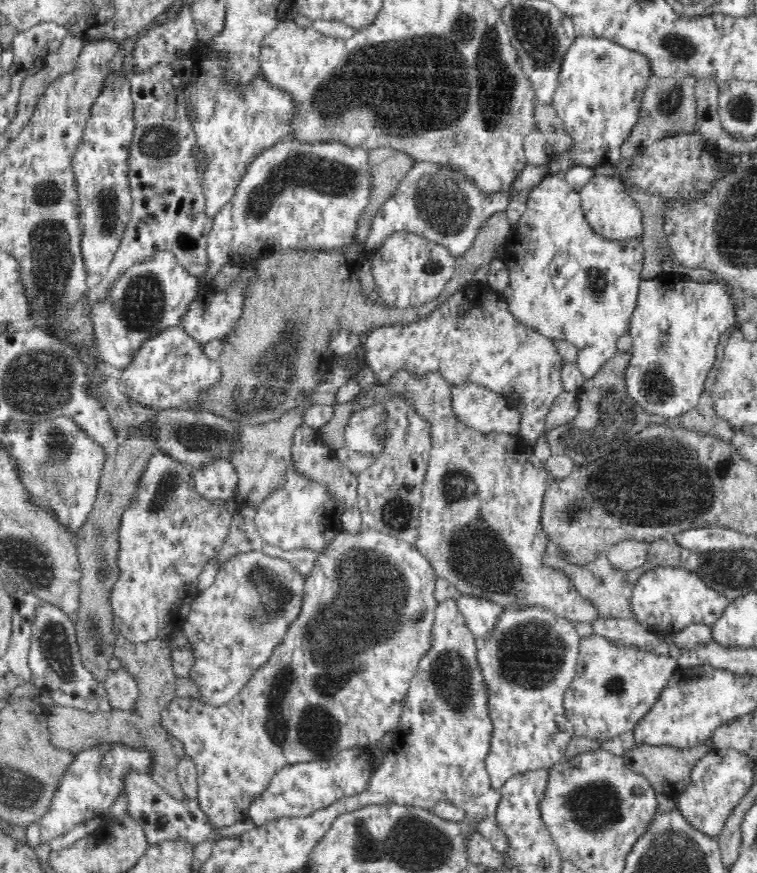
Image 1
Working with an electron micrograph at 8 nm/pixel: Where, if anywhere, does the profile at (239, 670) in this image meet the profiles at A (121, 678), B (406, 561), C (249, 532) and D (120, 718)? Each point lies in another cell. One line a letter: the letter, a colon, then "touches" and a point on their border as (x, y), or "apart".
A: apart
B: touches (266, 661)
C: touches (240, 553)
D: touches (195, 686)

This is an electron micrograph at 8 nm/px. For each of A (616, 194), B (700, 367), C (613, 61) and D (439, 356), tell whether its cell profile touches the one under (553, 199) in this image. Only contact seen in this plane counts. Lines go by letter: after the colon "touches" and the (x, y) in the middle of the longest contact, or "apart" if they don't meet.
A: touches (593, 226)
B: touches (634, 307)
C: touches (556, 173)
D: touches (519, 321)

